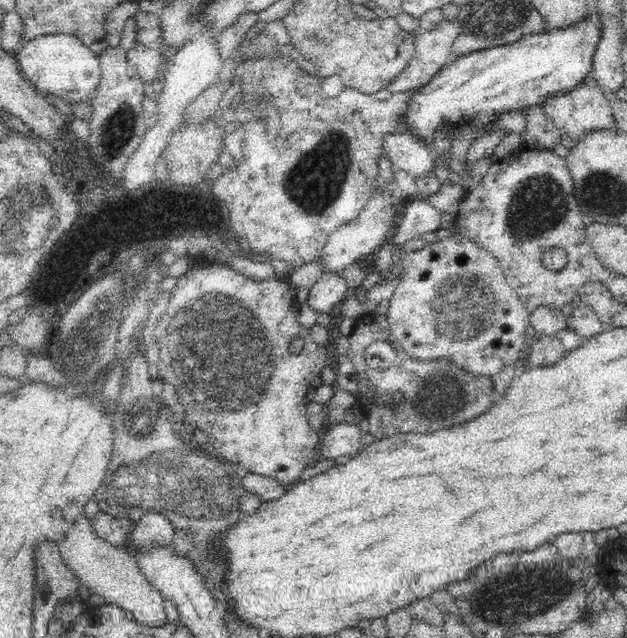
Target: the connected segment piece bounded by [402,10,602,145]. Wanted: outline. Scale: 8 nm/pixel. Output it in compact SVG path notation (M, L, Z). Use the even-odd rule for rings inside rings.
M595 10L576 24L526 35L507 45L485 48L452 59L423 87L419 87L418 92L412 94L413 97L405 108L406 116L402 117L402 123L408 127L406 133L418 137L420 139L418 142L422 145L433 145L435 135L441 127L448 129L450 135L456 135L458 128L470 123L482 136L483 129L506 112L524 114L532 106L542 107L550 96L554 98L558 94L568 94L590 77L592 58L594 58L594 50L598 48L600 36L602 36L602 15L598 15Z

